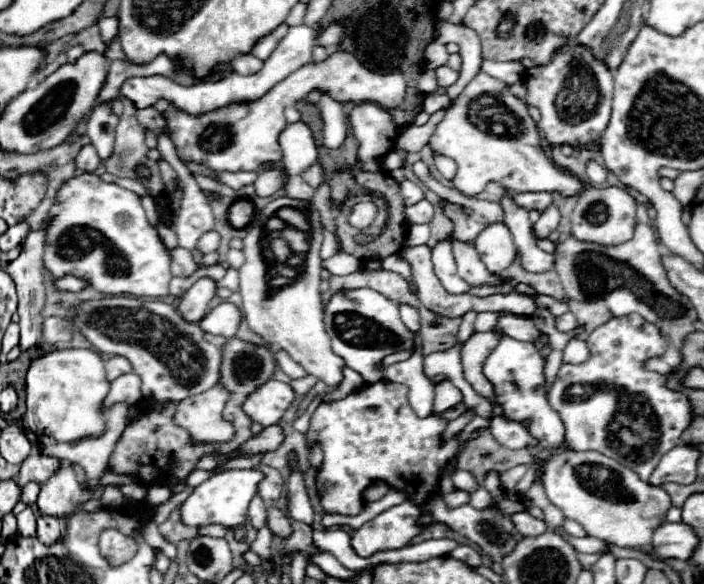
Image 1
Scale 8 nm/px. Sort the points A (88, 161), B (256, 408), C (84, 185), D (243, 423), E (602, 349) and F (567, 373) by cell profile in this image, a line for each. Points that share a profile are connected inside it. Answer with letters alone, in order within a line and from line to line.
A
B
C
D
E F

